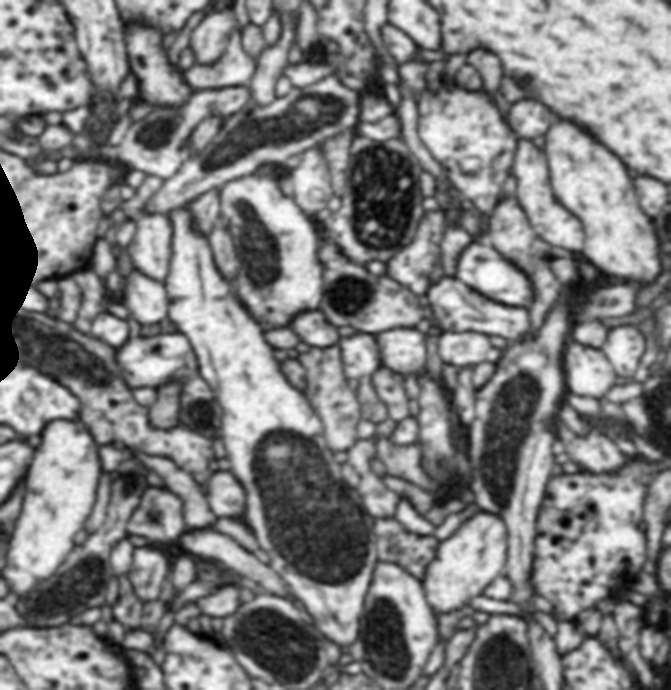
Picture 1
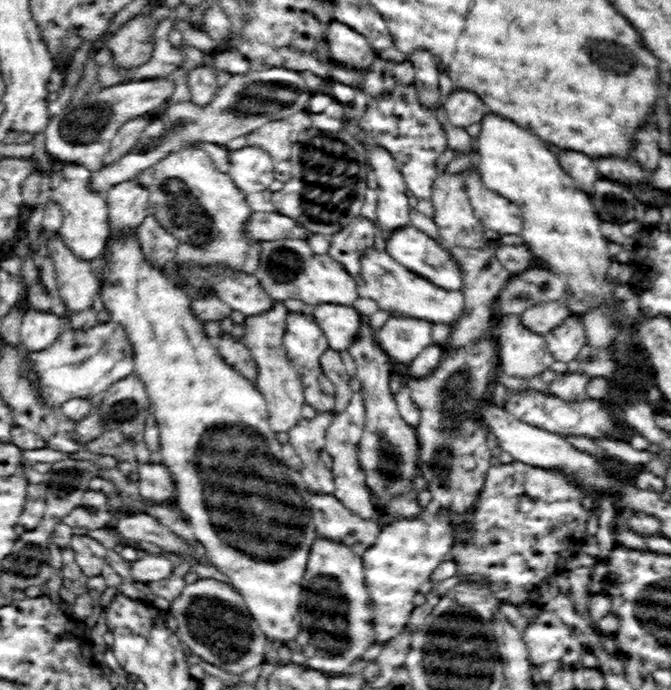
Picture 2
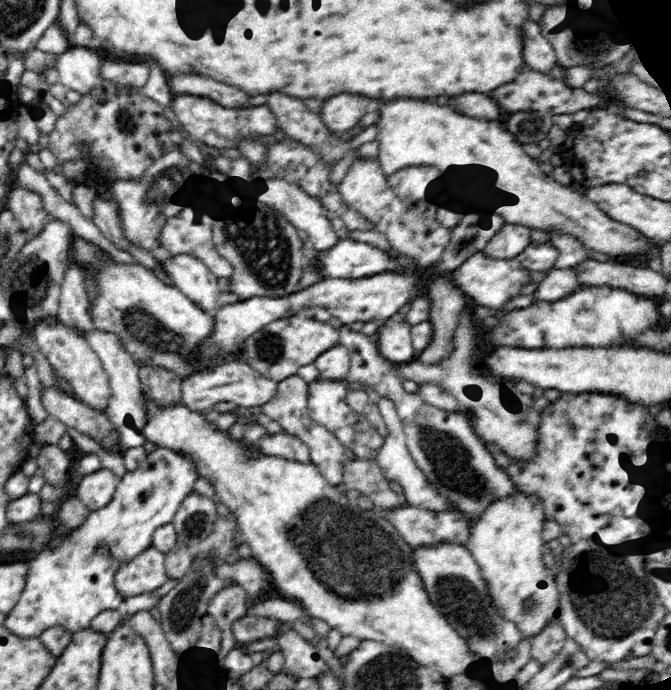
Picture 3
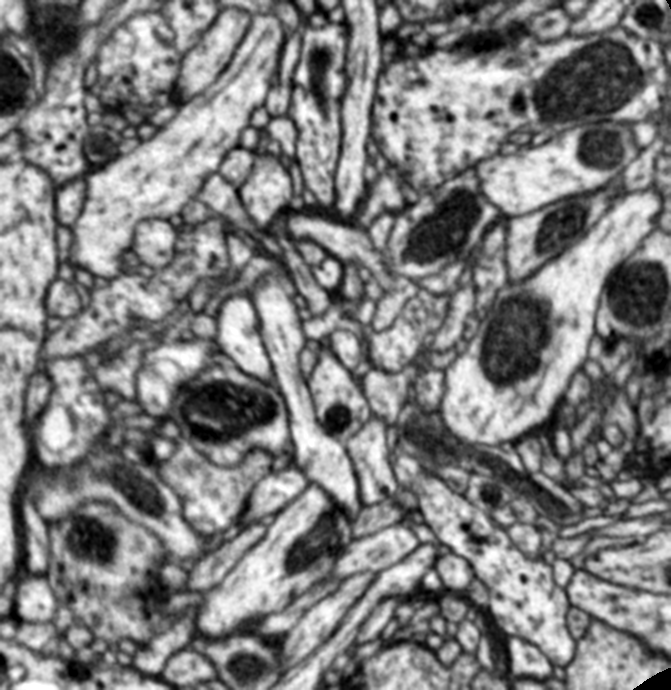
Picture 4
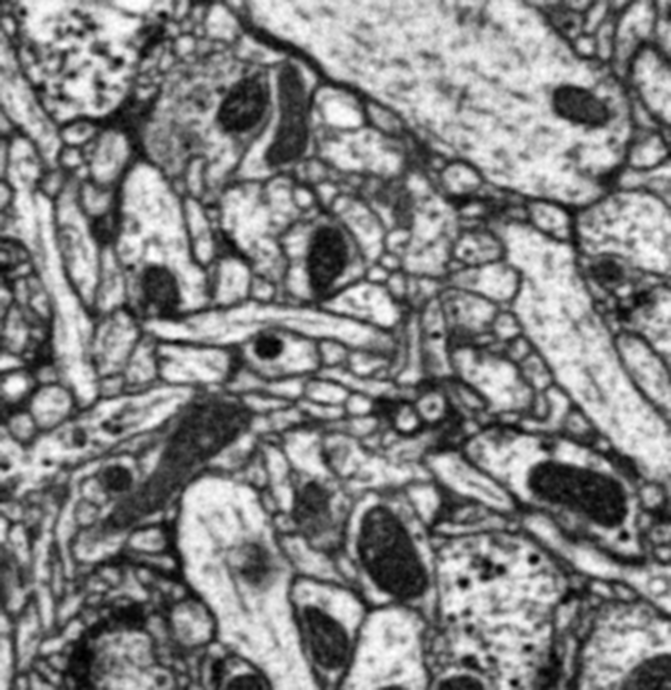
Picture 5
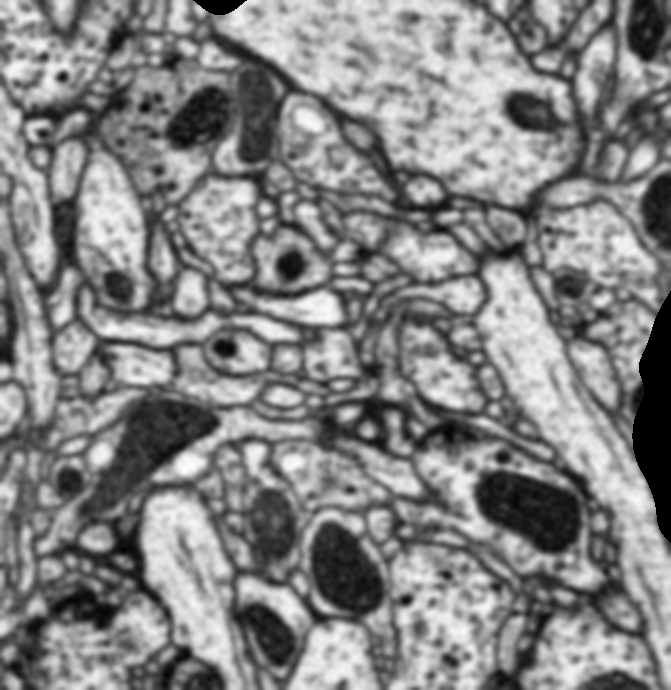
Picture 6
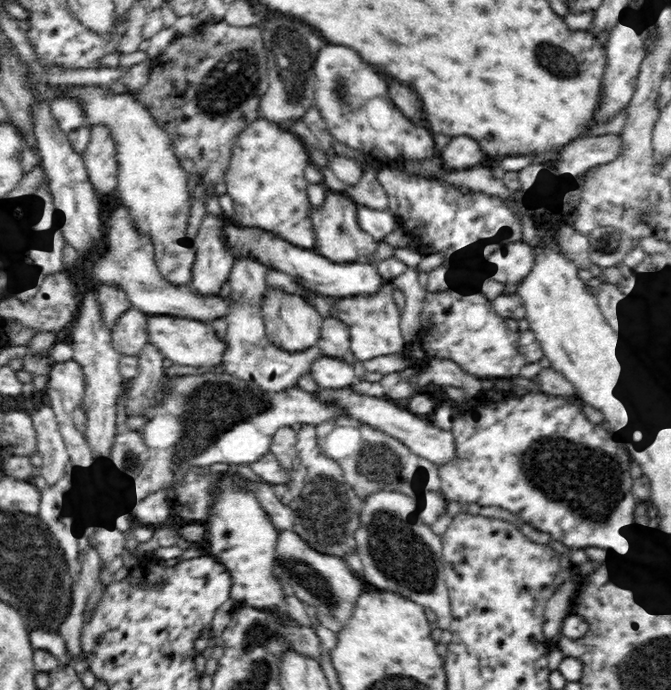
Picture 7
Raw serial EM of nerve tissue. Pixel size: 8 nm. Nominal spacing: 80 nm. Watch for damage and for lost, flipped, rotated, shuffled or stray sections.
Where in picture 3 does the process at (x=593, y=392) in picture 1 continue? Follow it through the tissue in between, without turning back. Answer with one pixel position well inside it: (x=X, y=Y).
(x=488, y=282)

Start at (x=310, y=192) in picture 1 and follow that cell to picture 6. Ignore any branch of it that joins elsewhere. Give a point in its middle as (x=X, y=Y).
(x=190, y=300)

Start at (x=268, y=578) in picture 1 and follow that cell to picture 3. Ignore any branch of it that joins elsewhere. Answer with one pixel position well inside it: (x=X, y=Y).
(x=246, y=628)

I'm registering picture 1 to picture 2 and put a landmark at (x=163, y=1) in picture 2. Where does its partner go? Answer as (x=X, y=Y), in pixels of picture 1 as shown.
(x=233, y=11)

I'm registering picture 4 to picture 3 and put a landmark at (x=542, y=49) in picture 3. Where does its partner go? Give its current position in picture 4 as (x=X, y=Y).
(x=10, y=136)

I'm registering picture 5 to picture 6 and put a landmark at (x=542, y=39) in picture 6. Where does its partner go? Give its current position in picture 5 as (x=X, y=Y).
(x=575, y=28)

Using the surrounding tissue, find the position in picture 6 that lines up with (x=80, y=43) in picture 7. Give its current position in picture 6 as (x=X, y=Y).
(x=53, y=67)

